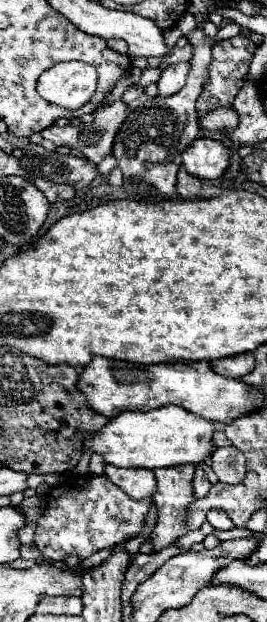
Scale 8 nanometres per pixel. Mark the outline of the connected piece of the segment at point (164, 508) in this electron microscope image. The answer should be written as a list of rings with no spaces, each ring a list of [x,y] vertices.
[[[183,464],[183,466],[173,466],[173,468],[157,468],[155,478],[157,478],[157,490],[153,494],[153,504],[159,508],[159,518],[151,536],[153,548],[161,550],[165,546],[171,546],[179,536],[187,534],[185,528],[185,508],[193,502],[193,472],[195,464]]]

